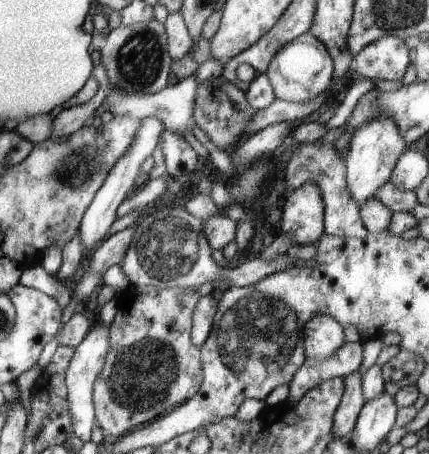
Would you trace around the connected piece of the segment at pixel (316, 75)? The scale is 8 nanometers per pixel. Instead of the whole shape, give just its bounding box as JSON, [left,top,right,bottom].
[266,31,332,102]

